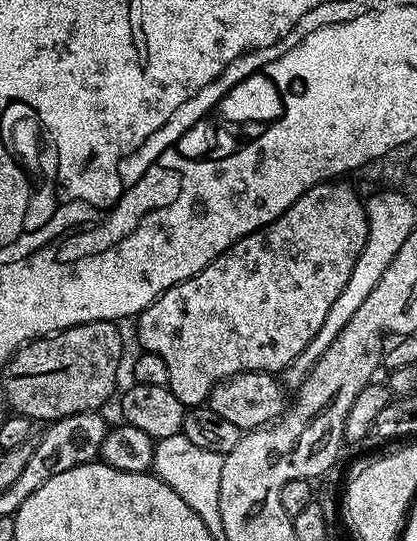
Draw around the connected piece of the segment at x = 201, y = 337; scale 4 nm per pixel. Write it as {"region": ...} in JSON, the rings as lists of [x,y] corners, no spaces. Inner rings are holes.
{"region":[[[342,179],[324,181],[312,187],[284,215],[265,229],[257,229],[224,251],[204,271],[184,279],[164,291],[139,313],[138,341],[147,353],[160,355],[168,367],[168,388],[180,403],[198,407],[207,400],[211,389],[237,373],[277,374],[320,331],[328,307],[340,299],[340,291],[352,276],[352,267],[364,251],[368,239],[368,219],[363,198]]]}

